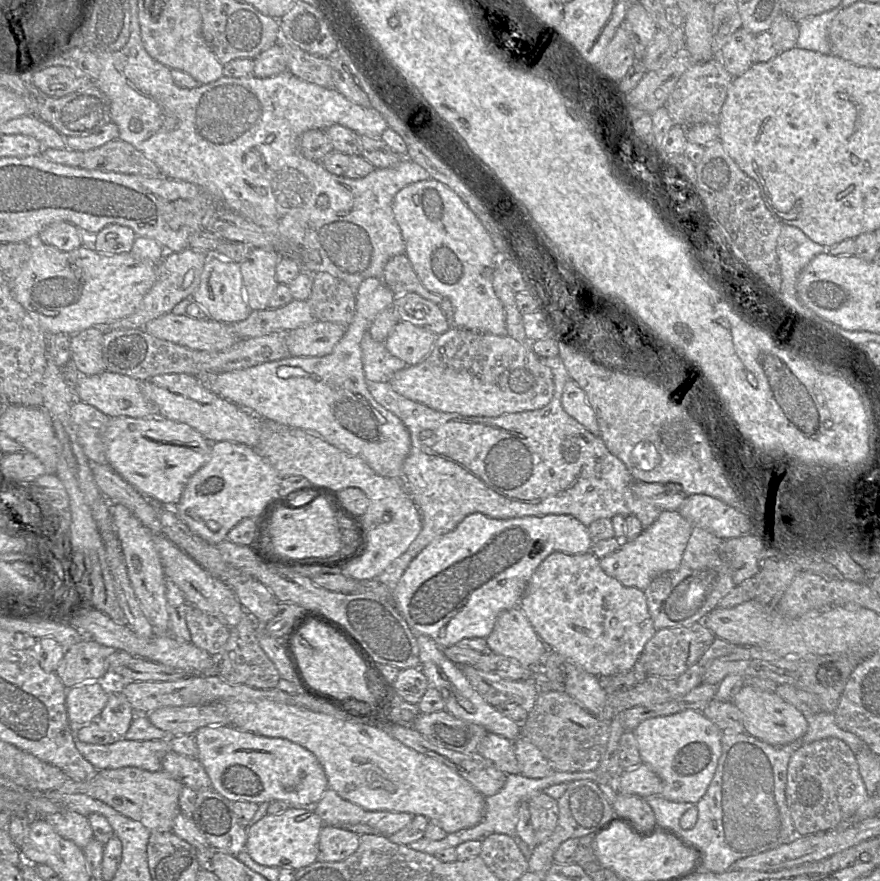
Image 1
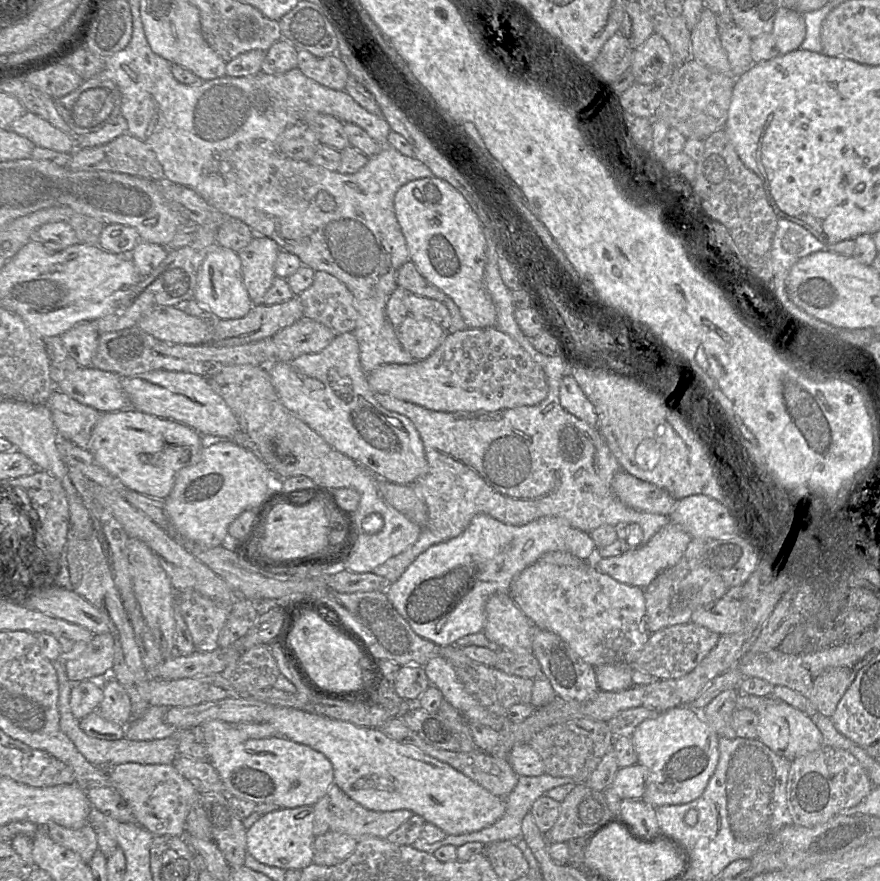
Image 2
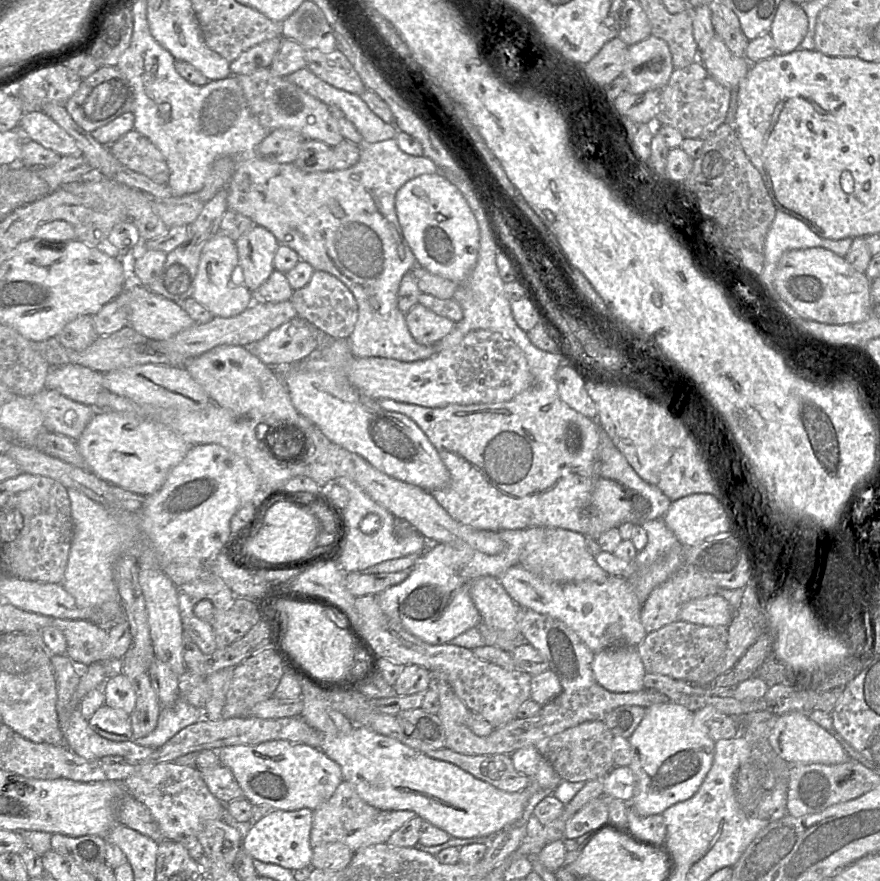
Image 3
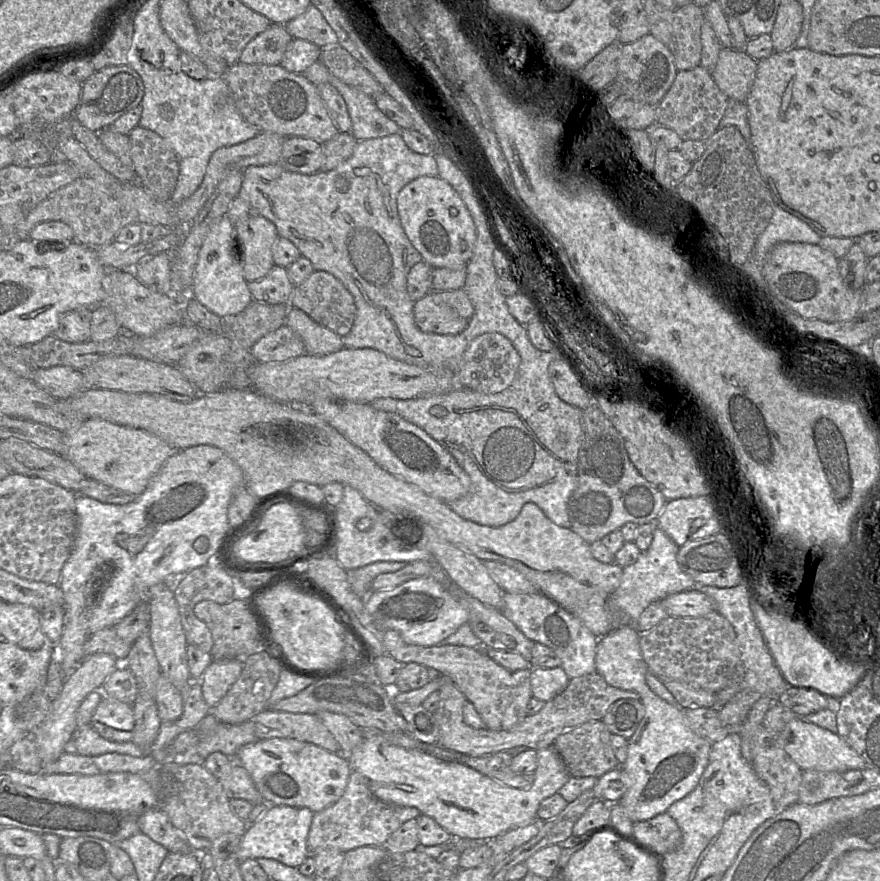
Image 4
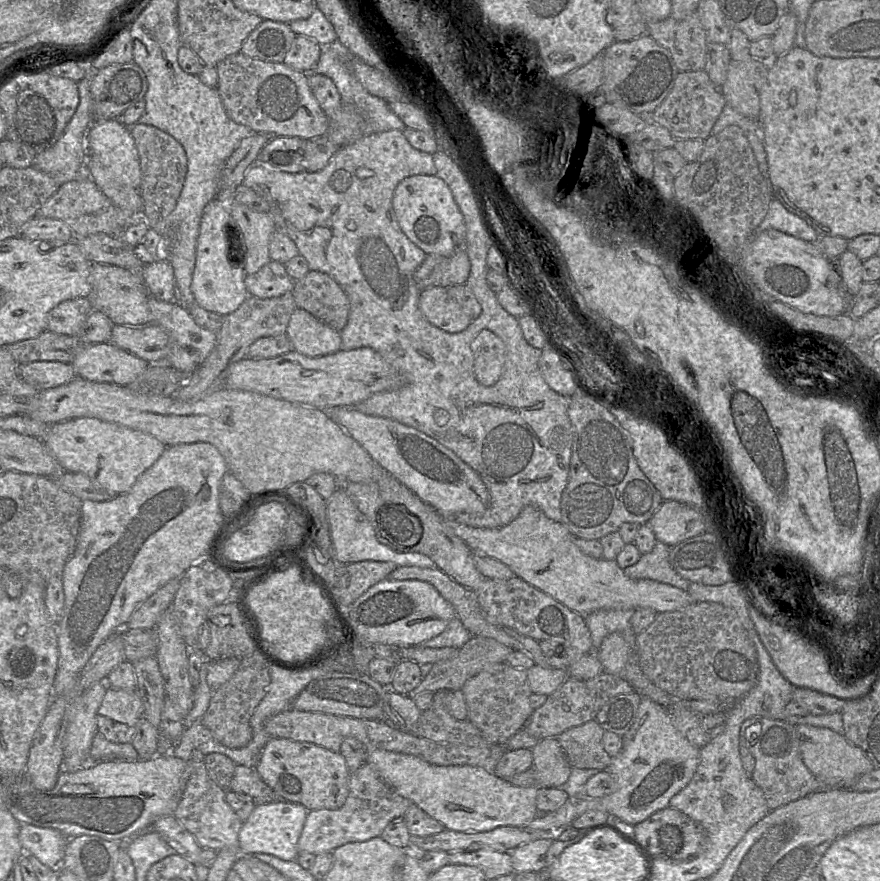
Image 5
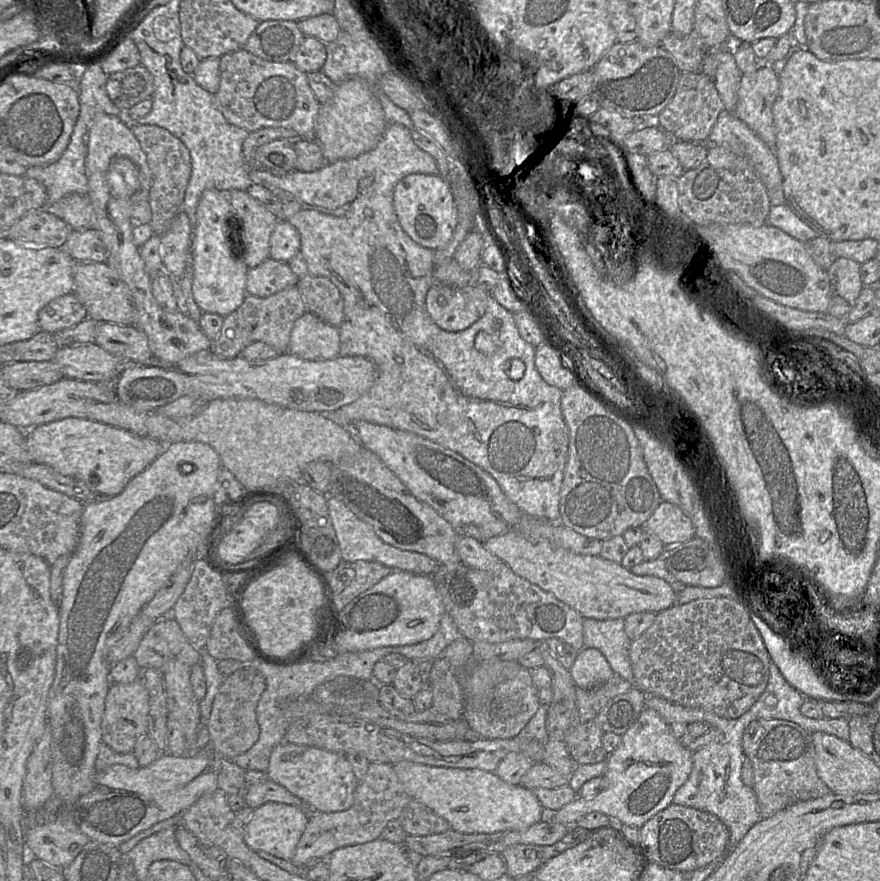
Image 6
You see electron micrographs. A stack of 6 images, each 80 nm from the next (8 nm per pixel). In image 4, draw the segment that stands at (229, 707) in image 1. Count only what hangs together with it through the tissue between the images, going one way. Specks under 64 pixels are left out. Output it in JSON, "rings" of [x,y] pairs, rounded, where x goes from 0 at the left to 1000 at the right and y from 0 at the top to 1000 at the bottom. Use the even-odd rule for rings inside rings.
{"rings":[[[414,834],[411,842],[393,859],[399,868],[400,874],[408,876],[410,880],[414,881],[420,898],[430,907],[440,911],[445,911],[455,915],[470,916],[475,918],[478,924],[484,925],[494,931],[494,933],[497,933],[505,942],[507,942],[515,950],[523,950],[528,952],[544,952],[553,955],[559,955],[565,949],[580,941],[599,938],[600,935],[608,932],[608,930],[610,928],[609,923],[614,910],[619,906],[633,900],[634,897],[645,886],[648,882],[648,879],[645,877],[638,858],[628,847],[610,852],[610,871],[607,876],[606,888],[601,894],[594,896],[581,894],[572,890],[568,890],[567,888],[558,884],[555,881],[549,880],[542,874],[534,872],[524,865],[506,865],[477,851],[465,851],[455,847],[447,846],[433,835]]]}

